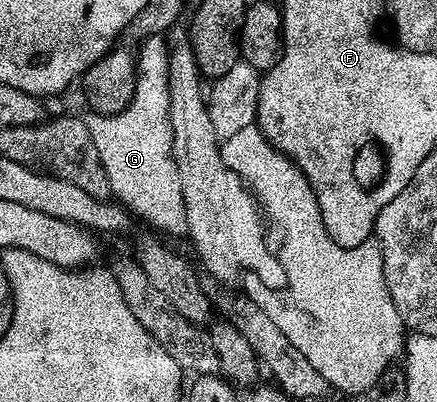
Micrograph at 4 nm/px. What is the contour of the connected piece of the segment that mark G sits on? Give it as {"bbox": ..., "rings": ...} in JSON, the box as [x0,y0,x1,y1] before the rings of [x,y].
{"bbox":[86,36,187,235],"rings":[[[157,36],[148,38],[140,48],[136,60],[136,87],[128,106],[117,114],[98,114],[95,112],[87,115],[86,121],[94,148],[102,160],[102,168],[107,172],[111,185],[120,195],[119,201],[133,215],[145,218],[152,226],[165,230],[168,234],[187,235],[186,228],[186,200],[182,196],[182,176],[178,176],[178,164],[172,151],[172,129],[170,128],[170,88],[168,87],[168,60],[169,47],[164,46],[165,39]]]}

